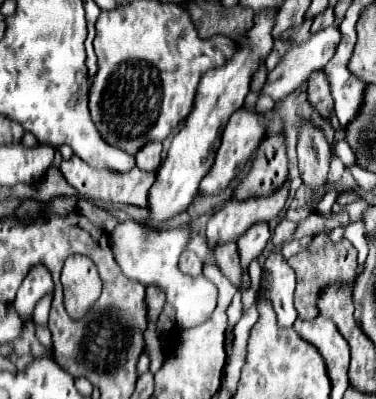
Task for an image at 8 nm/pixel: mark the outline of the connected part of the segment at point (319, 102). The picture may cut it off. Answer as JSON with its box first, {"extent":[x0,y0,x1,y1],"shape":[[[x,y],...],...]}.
{"extent":[307,72,333,120],"shape":[[[313,72],[309,82],[307,82],[307,98],[311,102],[311,106],[319,112],[319,116],[323,120],[331,120],[333,118],[333,98],[331,98],[331,88],[329,88],[329,78],[327,74],[321,72]]]}

